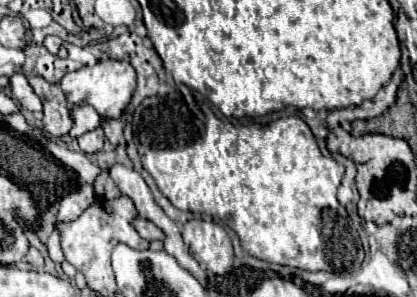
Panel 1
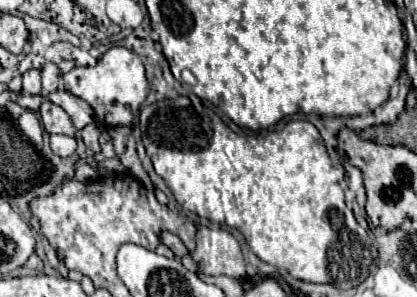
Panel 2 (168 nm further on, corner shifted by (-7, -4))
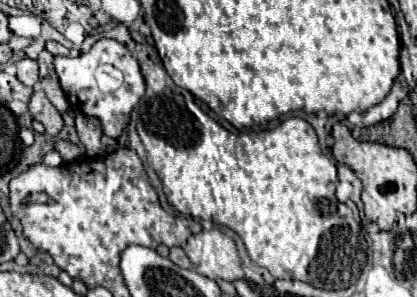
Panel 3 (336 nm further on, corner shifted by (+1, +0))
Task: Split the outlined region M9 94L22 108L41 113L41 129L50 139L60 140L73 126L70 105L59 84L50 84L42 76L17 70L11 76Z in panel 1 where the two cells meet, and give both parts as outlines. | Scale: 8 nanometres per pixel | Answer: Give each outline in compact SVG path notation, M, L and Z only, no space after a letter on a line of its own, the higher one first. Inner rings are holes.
M17 70L16 73L11 76L9 94L16 103L21 104L22 108L41 113L43 111L42 101L39 96L35 94L31 84L28 81L28 75Z
M28 73L28 81L35 94L42 101L43 111L41 129L50 139L60 140L73 126L70 105L59 84L50 84L42 76Z

